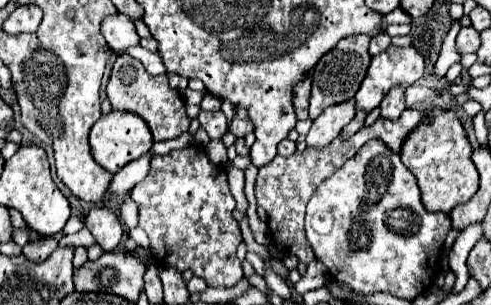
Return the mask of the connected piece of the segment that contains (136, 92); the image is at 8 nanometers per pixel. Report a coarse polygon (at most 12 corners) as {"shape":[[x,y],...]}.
{"shape":[[119,55],[107,83],[113,109],[145,119],[155,141],[189,129],[167,75]]}

